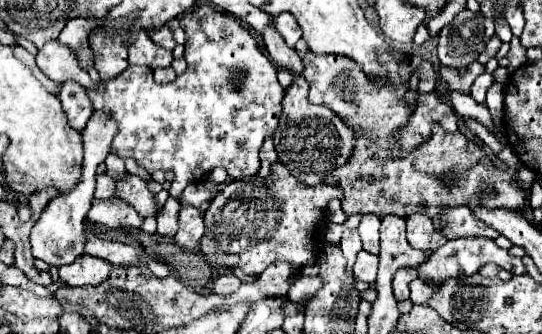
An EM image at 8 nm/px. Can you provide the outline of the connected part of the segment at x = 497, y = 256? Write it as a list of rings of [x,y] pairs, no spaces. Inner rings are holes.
[[[457,238],[457,240],[449,240],[445,246],[439,246],[423,264],[419,264],[417,272],[419,272],[419,278],[429,282],[431,286],[439,286],[443,282],[447,282],[449,278],[463,278],[463,276],[473,276],[479,272],[481,266],[485,264],[497,264],[509,272],[515,272],[513,264],[519,264],[519,274],[525,272],[525,266],[521,262],[521,258],[513,258],[507,254],[507,250],[499,248],[493,240],[489,238]]]

